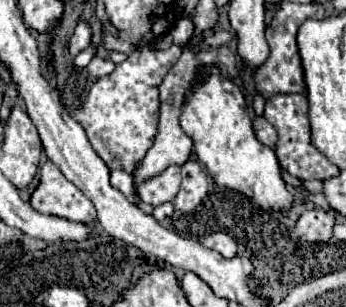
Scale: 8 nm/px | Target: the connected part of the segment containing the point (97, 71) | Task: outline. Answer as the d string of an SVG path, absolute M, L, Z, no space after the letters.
M93 57L91 63L89 63L89 67L87 67L89 75L93 75L93 77L105 77L113 69L115 69L115 63L111 63L109 59L101 59L101 57Z

